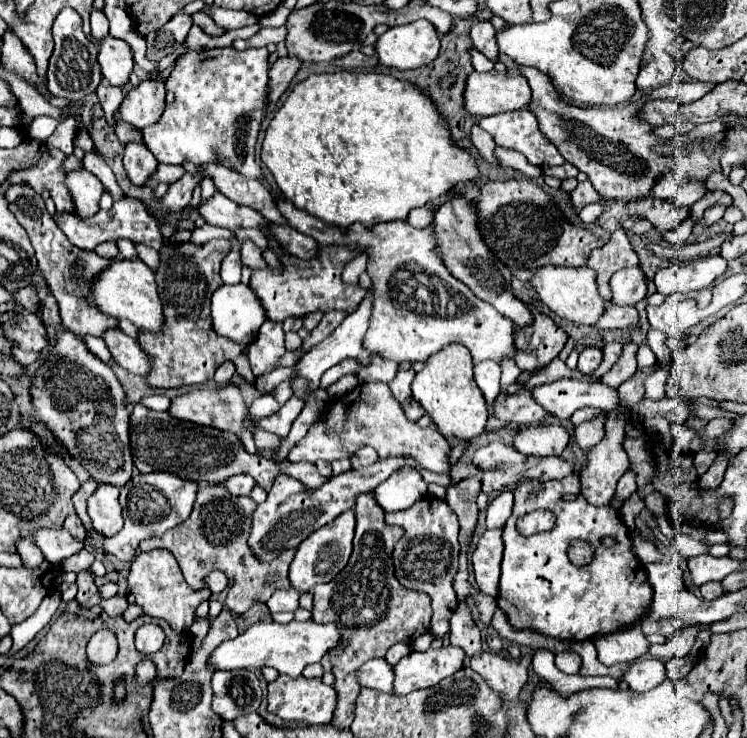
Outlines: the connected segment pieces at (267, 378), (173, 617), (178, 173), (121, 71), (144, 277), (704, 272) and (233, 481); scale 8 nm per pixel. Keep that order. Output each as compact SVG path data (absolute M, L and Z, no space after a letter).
M297 362L293 367L286 367L283 371L277 371L276 369L276 371L274 370L269 374L258 377L254 383L255 387L261 394L271 391L279 382L295 373L296 365Z
M165 550L141 552L139 556L133 558L131 570L127 576L127 592L145 610L145 614L167 620L171 628L175 628L177 632L187 632L193 624L195 608L203 600L209 600L207 590L193 590L187 586L187 582L183 580L183 574L179 572L175 558L171 556L171 552L165 552Z
M159 164L157 170L151 174L151 180L155 180L155 182L165 182L165 184L173 184L173 182L177 182L183 174L185 174L183 166Z
M107 36L99 46L99 64L103 76L109 80L111 86L127 84L135 66L131 46L123 40Z
M113 258L113 262L95 276L91 292L87 294L87 302L103 314L109 314L113 318L127 318L137 328L155 332L163 324L163 310L161 310L161 298L155 288L155 278L151 276L151 272L153 270L147 268L141 260Z
M709 256L693 262L679 262L667 268L661 268L655 274L655 286L659 294L677 294L677 292L695 292L709 286L727 270L727 260L721 256Z
M239 474L239 476L231 476L231 478L227 478L227 480L223 482L223 486L225 486L225 490L231 492L233 496L247 496L247 494L253 490L255 480L253 480L251 476L243 476L243 474Z

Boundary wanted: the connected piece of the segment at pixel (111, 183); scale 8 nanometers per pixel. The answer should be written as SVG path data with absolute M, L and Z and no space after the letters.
M85 152L83 158L85 158L85 168L87 168L91 174L95 174L95 176L103 182L105 188L109 188L113 200L121 200L121 198L123 198L121 188L119 188L119 184L115 182L115 176L113 176L111 168L105 164L105 160L103 160L101 156L97 156L97 154L91 154L91 152Z

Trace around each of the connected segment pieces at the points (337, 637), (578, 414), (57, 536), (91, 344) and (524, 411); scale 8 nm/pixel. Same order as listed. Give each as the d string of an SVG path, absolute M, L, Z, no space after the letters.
M313 620L307 622L289 622L289 624L277 624L277 622L259 622L251 626L247 632L239 634L235 640L223 642L213 654L211 664L217 670L233 670L233 668L265 668L271 666L279 674L287 674L291 678L297 678L307 664L321 662L321 658L337 648L341 642L341 634L333 622L319 624Z
M584 407L579 410L576 410L571 416L570 420L573 425L578 425L585 421L589 421L597 417L602 411L596 408Z
M39 528L33 532L33 540L51 562L69 558L87 546L87 538L81 542L73 538L65 528Z
M83 336L83 340L85 340L85 344L87 344L87 348L95 354L95 356L99 356L103 362L107 362L107 364L113 364L113 360L111 360L111 356L109 356L109 352L107 352L107 346L103 344L103 340L101 338L93 338L93 336Z
M521 390L521 392L515 392L511 396L507 396L507 398L501 398L501 396L495 398L493 410L489 410L485 432L505 428L511 422L521 424L521 426L539 424L545 418L547 418L547 412L543 412L543 408L539 408L531 400L531 392Z

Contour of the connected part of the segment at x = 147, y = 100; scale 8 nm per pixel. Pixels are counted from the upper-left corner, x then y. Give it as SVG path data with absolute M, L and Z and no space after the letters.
M143 80L137 88L129 90L127 98L121 104L119 116L121 120L133 124L137 130L143 130L159 122L165 108L165 84L161 80Z

